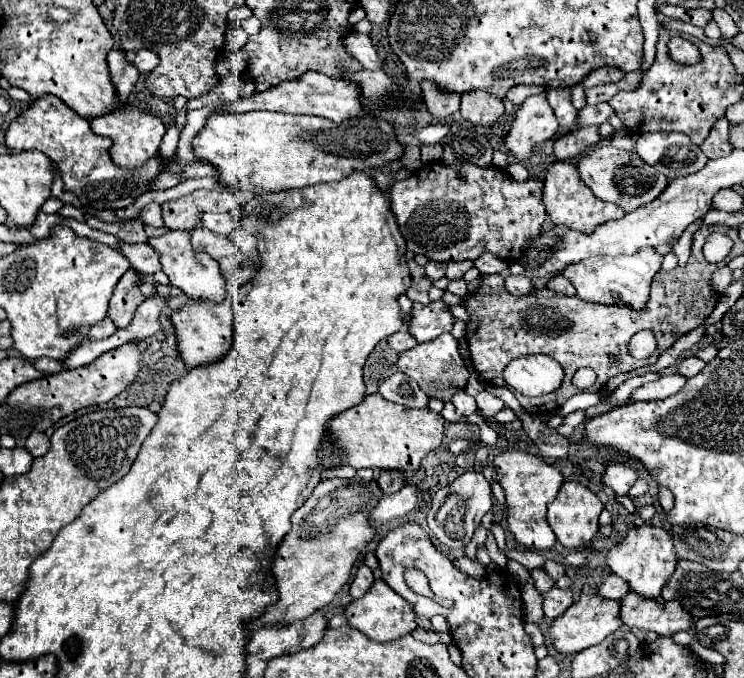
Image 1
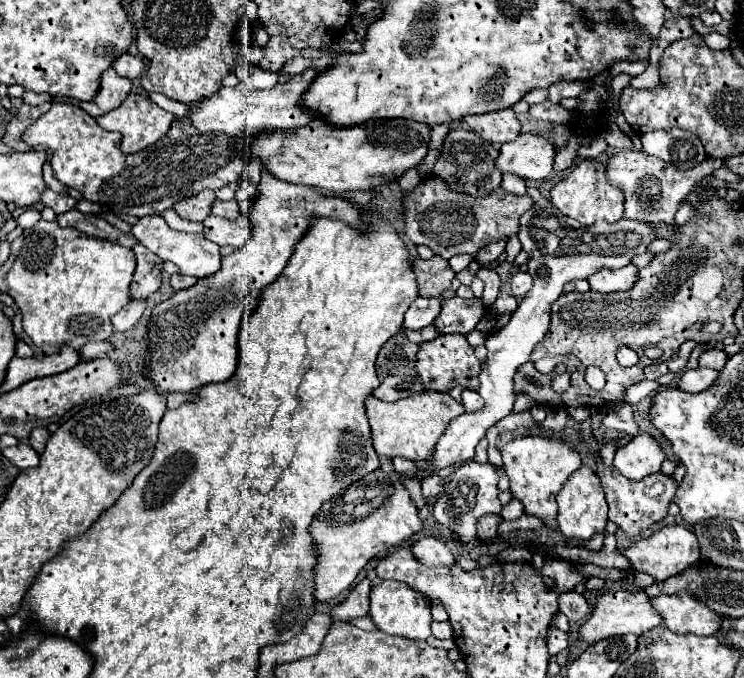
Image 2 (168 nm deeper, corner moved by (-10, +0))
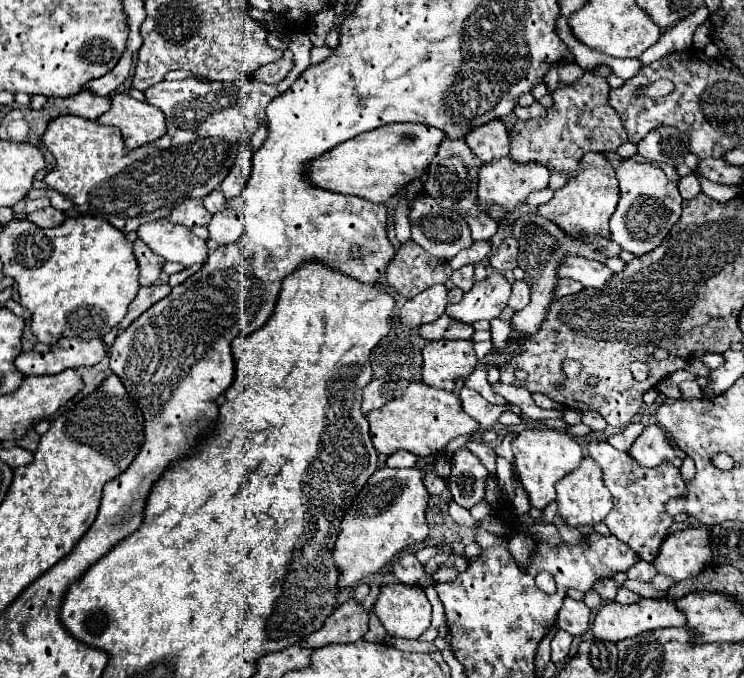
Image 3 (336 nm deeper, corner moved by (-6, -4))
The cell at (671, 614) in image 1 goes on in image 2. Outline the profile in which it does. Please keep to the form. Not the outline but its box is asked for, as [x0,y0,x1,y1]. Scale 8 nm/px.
[652,591,724,635]

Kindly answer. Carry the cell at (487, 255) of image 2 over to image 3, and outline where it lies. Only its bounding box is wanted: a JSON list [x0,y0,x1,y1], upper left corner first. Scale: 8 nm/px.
[424,137,498,241]

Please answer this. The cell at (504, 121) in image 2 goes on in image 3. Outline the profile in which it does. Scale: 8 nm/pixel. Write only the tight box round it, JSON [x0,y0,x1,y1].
[464,119,510,163]

